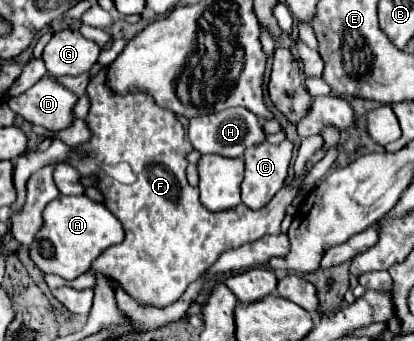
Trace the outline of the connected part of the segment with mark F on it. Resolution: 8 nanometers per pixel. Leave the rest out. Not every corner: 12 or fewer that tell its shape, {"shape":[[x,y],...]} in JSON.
{"shape":[[87,86],[97,174],[125,240],[91,270],[139,304],[179,300],[221,252],[279,234],[301,180],[211,212],[183,124]]}

